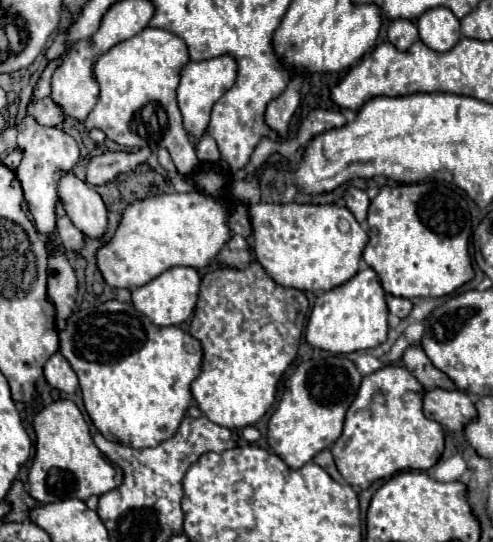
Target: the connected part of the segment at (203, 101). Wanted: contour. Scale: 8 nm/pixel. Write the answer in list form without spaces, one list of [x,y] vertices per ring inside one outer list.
[[[220,56],[204,62],[188,62],[184,66],[180,74],[180,86],[178,86],[178,106],[182,112],[182,124],[194,144],[206,134],[206,128],[210,122],[210,110],[214,102],[226,90],[232,88],[234,80],[236,80],[236,62],[232,56]]]

